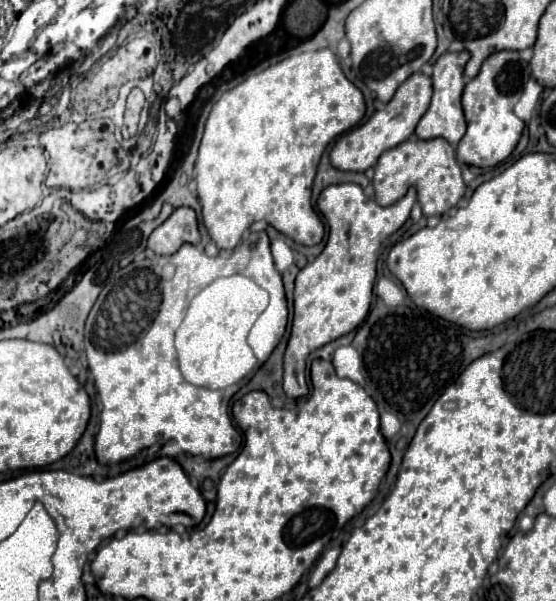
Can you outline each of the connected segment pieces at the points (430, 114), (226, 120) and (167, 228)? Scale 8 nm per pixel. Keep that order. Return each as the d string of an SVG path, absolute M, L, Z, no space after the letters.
M459 51L459 53L443 53L437 63L433 65L433 101L427 109L427 113L421 117L421 121L417 123L415 135L419 139L437 139L443 137L447 139L453 147L457 147L457 143L461 141L461 137L465 135L465 117L463 117L463 109L461 109L461 93L465 87L463 81L463 69L469 61L469 53L467 51Z
M331 49L293 55L229 89L209 113L195 163L203 225L215 245L233 249L241 241L243 231L261 219L301 245L317 245L323 239L325 225L311 205L311 185L321 153L337 135L355 127L363 115L363 93L345 77Z
M191 207L175 209L171 217L163 221L149 237L149 247L157 255L173 255L183 243L199 243L197 217Z

